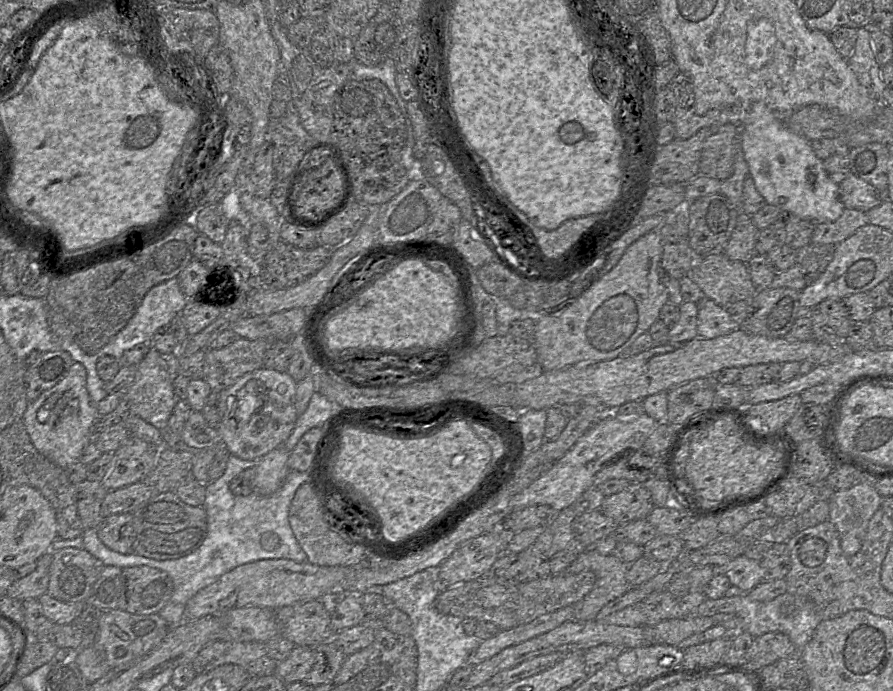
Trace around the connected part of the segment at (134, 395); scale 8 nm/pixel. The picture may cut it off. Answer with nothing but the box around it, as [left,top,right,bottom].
[125,347,180,430]

